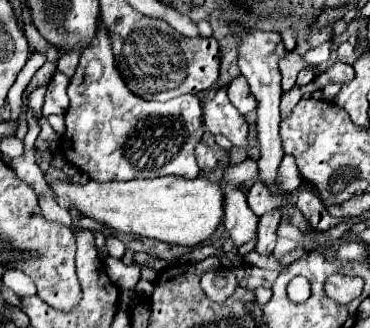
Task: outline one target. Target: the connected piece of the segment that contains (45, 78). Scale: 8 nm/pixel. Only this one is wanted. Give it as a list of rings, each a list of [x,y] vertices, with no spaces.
[[[46,62],[36,74],[34,74],[34,78],[32,78],[32,82],[30,82],[30,86],[28,86],[28,94],[34,90],[34,88],[38,88],[38,86],[42,86],[42,84],[46,84],[46,82],[50,82],[50,78],[52,78],[52,74],[54,74],[54,70],[57,69],[57,62]]]

